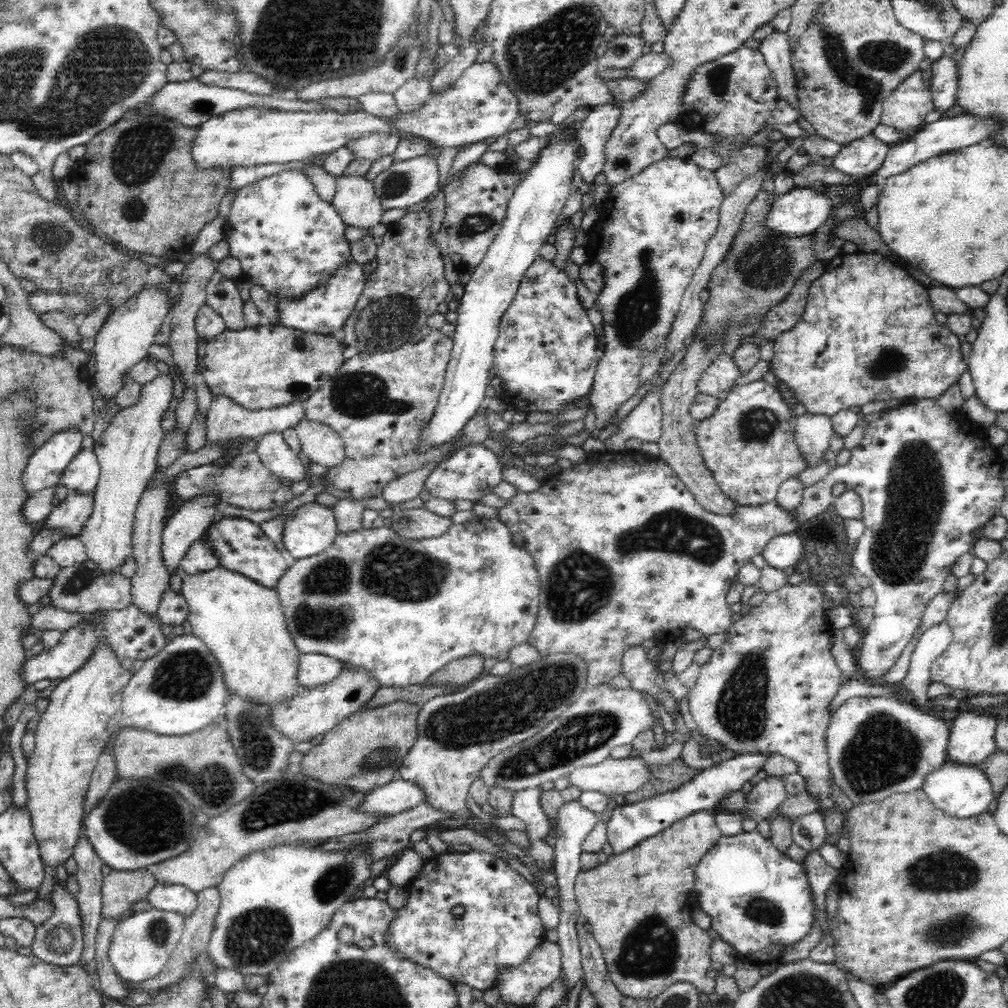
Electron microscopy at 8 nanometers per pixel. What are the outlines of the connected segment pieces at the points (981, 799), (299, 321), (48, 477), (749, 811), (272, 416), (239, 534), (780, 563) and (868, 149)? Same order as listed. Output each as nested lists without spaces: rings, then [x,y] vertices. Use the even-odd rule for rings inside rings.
[[[948,761],[926,776],[921,789],[936,808],[959,819],[982,814],[988,808],[988,804],[992,804],[992,800],[996,799],[988,775],[980,770],[979,766],[952,764]]]
[[[350,260],[348,264],[344,264],[344,268],[338,270],[336,276],[329,278],[313,292],[304,294],[292,302],[283,298],[275,300],[282,326],[302,332],[319,333],[322,336],[339,335],[344,321],[350,316],[358,297],[363,292],[366,277],[361,265]]]
[[[74,428],[56,432],[28,457],[22,473],[22,485],[27,496],[60,485],[61,476],[72,458],[80,452],[83,436]]]
[[[767,776],[746,795],[748,805],[745,806],[744,812],[740,812],[740,817],[748,815],[754,816],[755,819],[769,819],[776,807],[788,797],[784,781],[779,777]]]
[[[222,395],[213,398],[207,415],[204,447],[213,447],[226,443],[228,440],[236,440],[236,438],[262,437],[264,434],[275,431],[281,433],[286,428],[293,428],[304,416],[303,405],[300,402],[252,413]]]
[[[223,516],[214,519],[202,533],[201,540],[211,548],[219,566],[230,572],[238,572],[266,588],[274,590],[280,577],[287,571],[288,563],[282,557],[278,545],[264,531],[260,524],[251,519],[236,516]]]
[[[796,532],[781,534],[772,538],[764,547],[761,555],[768,566],[778,570],[796,567],[804,554],[804,543]]]
[[[872,132],[864,138],[842,145],[832,158],[832,166],[848,177],[860,180],[872,176],[876,168],[880,168],[889,148],[888,144],[876,139]]]

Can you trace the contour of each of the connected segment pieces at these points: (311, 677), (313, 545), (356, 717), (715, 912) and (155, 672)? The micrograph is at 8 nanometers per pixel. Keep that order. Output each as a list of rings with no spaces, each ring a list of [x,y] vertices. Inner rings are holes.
[[[306,654],[300,658],[300,665],[296,679],[301,682],[304,689],[319,688],[331,684],[336,676],[347,668],[340,660],[320,654]]]
[[[316,501],[298,506],[283,522],[283,543],[297,560],[324,552],[339,533],[334,509]]]
[[[398,701],[352,714],[325,733],[323,741],[305,754],[300,764],[300,773],[322,784],[343,785],[344,788],[351,788],[351,792],[364,794],[388,784],[415,742],[416,715],[420,707]]]
[[[754,830],[724,836],[696,866],[697,908],[712,917],[712,928],[736,949],[741,960],[775,964],[787,946],[808,934],[813,902],[800,862],[784,856],[769,838]]]
[[[194,634],[175,637],[130,678],[122,702],[122,727],[136,727],[159,735],[189,735],[221,719],[228,700],[216,658]]]

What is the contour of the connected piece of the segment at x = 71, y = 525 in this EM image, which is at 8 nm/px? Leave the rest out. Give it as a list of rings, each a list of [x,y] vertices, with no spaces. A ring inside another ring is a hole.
[[[68,492],[68,496],[59,505],[53,506],[48,516],[38,525],[39,529],[53,530],[64,537],[80,537],[84,523],[93,509],[93,493]]]

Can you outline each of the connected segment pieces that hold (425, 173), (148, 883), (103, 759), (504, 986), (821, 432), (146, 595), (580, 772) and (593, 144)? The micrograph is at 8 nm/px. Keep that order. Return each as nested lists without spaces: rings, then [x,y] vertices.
[[[418,156],[392,166],[372,181],[383,213],[419,204],[438,189],[436,161]]]
[[[150,868],[142,874],[113,870],[103,878],[101,917],[119,922],[124,912],[131,910],[139,900],[147,898],[156,883]]]
[[[106,751],[98,760],[96,769],[91,774],[91,779],[84,793],[83,798],[83,816],[88,816],[88,812],[92,812],[92,808],[96,808],[105,794],[112,786],[115,780],[116,765],[114,765],[114,752]]]
[[[556,942],[542,944],[516,968],[504,968],[497,977],[498,990],[504,1002],[514,1006],[532,1004],[542,990],[559,978],[562,968],[561,950]]]
[[[804,413],[794,419],[792,428],[793,439],[803,463],[808,468],[820,466],[835,434],[831,418],[823,413]]]
[[[149,481],[137,502],[134,518],[132,555],[136,570],[135,575],[131,578],[131,604],[150,617],[158,615],[162,594],[169,588],[170,575],[161,563],[161,534],[164,522],[166,522],[168,506],[170,506],[170,492],[170,484]]]
[[[609,757],[601,764],[578,768],[569,774],[569,784],[581,791],[596,791],[606,796],[626,795],[640,790],[649,777],[649,764],[641,757],[614,760]]]
[[[613,104],[594,106],[577,131],[577,140],[584,153],[578,161],[580,181],[594,184],[597,176],[604,173],[607,162],[606,144],[620,120],[621,109]]]

